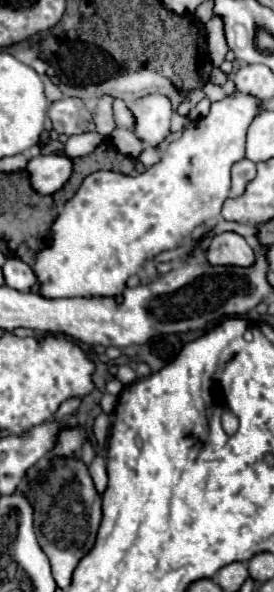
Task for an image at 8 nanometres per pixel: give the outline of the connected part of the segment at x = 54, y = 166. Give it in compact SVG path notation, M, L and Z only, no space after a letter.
M39 155L27 165L31 185L41 195L53 195L71 177L73 161L63 155Z

